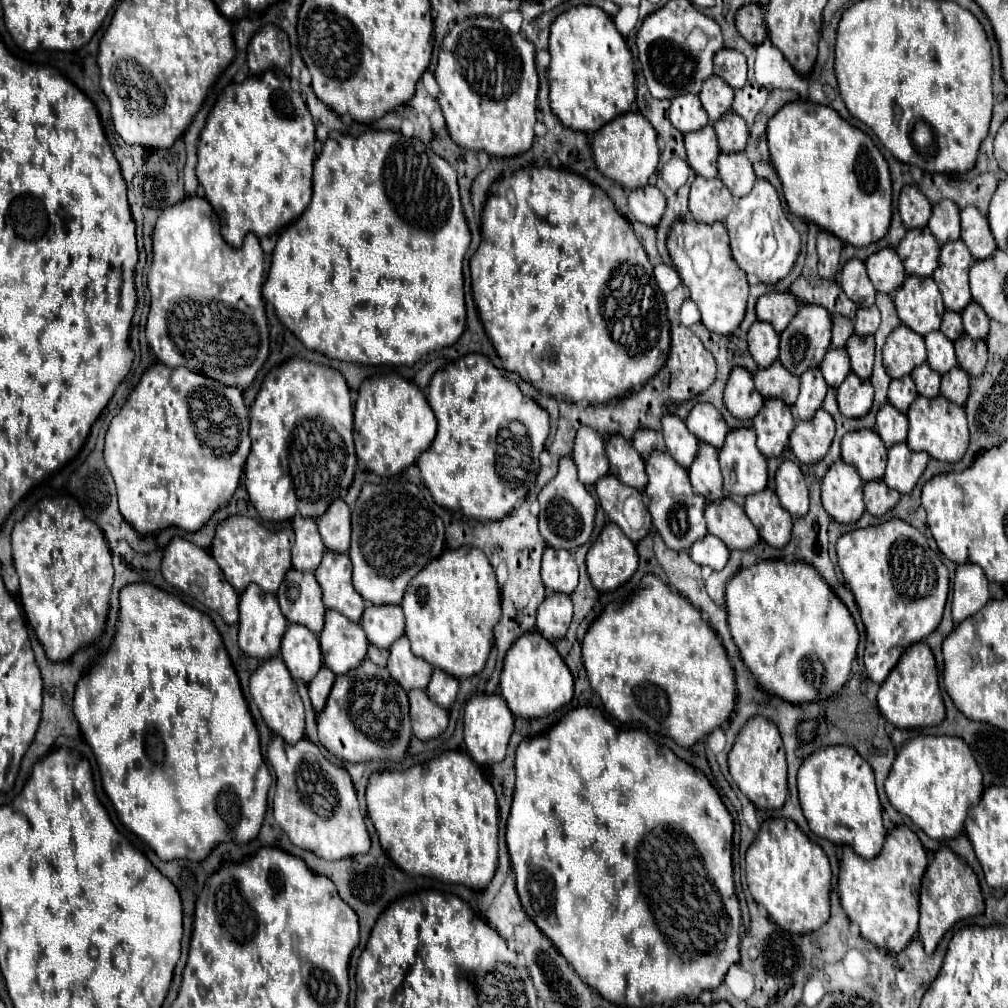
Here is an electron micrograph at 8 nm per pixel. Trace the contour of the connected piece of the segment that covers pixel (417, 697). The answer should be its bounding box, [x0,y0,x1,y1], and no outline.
[409,690,449,740]

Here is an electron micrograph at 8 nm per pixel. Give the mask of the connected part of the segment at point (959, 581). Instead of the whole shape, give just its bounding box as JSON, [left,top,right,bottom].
[953,562,989,622]

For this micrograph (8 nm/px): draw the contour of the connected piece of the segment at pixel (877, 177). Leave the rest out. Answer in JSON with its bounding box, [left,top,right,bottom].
[767,100,891,248]

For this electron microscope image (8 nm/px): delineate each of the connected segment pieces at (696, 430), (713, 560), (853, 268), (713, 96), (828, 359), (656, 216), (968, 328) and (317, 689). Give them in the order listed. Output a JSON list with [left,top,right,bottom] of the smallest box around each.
[[685,404,729,448],[689,534,729,570],[841,258,875,306],[699,76,733,122],[819,348,851,388],[629,184,665,226],[961,300,989,340],[309,666,335,712]]

